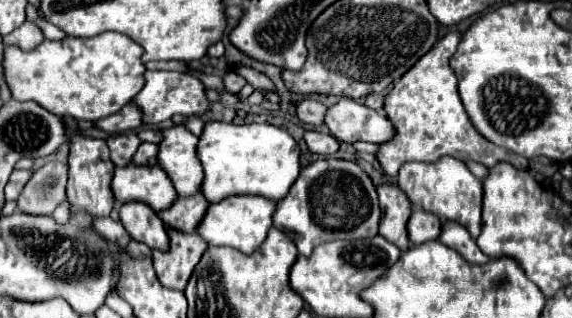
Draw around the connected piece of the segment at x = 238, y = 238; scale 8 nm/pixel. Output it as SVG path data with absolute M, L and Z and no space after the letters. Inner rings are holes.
M233 195L219 203L213 203L203 217L197 233L211 245L227 245L235 247L241 253L253 253L267 237L267 231L273 225L273 213L275 213L277 201L267 197L253 197L253 195Z

